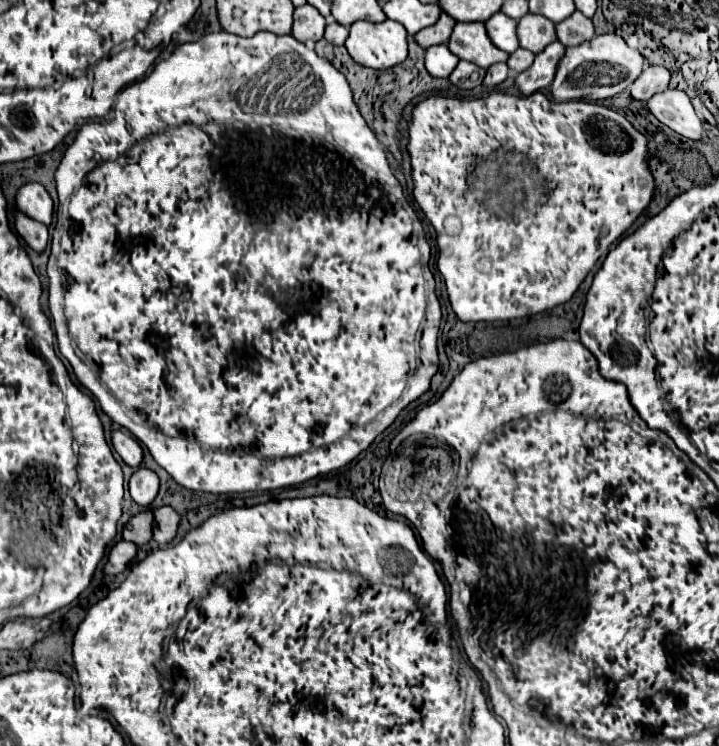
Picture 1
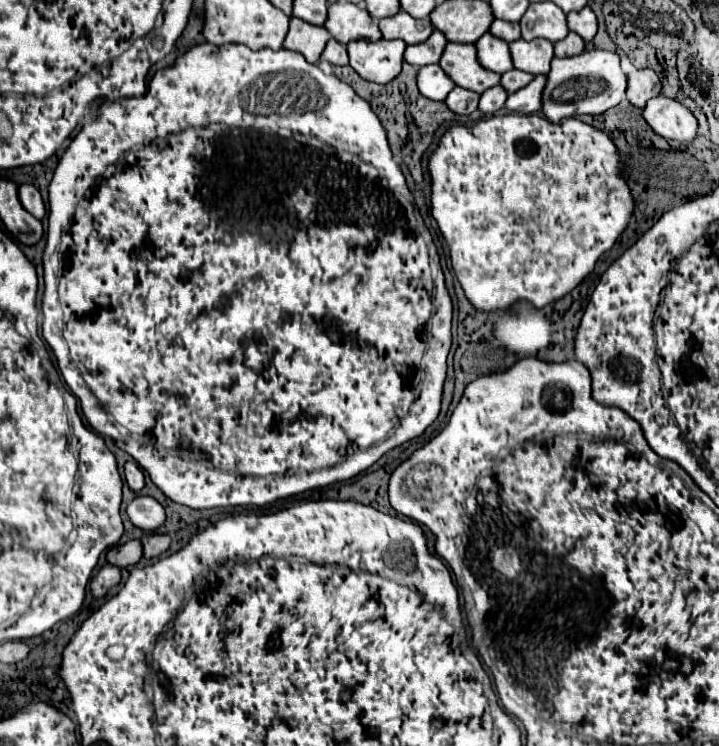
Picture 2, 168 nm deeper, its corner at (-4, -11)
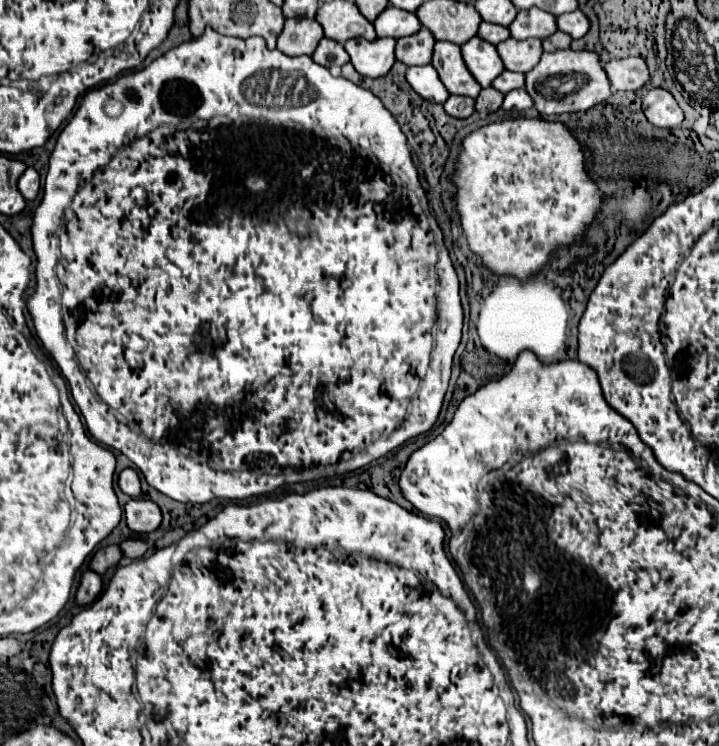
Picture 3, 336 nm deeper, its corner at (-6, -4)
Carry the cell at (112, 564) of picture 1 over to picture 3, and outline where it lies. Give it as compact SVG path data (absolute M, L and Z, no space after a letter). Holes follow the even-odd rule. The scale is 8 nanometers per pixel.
M92 570L82 572L80 586L76 590L76 604L80 604L80 606L92 604L96 600L96 596L100 594L100 590L102 590L102 578Z

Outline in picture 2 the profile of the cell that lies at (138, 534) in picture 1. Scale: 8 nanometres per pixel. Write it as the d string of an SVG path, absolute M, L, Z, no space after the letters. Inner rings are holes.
M132 539L128 543L116 545L108 551L108 561L118 567L132 567L142 561L142 543L138 539Z

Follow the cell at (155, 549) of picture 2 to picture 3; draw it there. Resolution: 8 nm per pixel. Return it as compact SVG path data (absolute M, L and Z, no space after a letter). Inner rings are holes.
M124 540L120 544L120 550L122 550L122 556L124 558L130 558L130 560L136 560L136 558L142 558L148 550L148 546L142 542L142 540Z

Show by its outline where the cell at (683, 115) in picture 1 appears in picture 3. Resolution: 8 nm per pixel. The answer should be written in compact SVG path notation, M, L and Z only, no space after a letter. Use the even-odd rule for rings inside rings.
M652 88L642 100L644 116L658 128L676 128L682 124L684 114L674 96L662 88Z

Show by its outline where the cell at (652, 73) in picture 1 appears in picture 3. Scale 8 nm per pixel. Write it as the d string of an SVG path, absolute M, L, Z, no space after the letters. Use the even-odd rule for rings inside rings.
M622 58L604 64L612 90L638 90L648 82L648 66L642 58Z

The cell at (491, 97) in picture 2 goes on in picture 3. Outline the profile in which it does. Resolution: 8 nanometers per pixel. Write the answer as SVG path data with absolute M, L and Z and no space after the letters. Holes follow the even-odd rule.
M484 88L480 92L480 96L476 98L476 112L478 114L488 114L488 112L496 112L500 106L502 106L502 100L504 100L504 94L500 92L494 92L494 88Z

